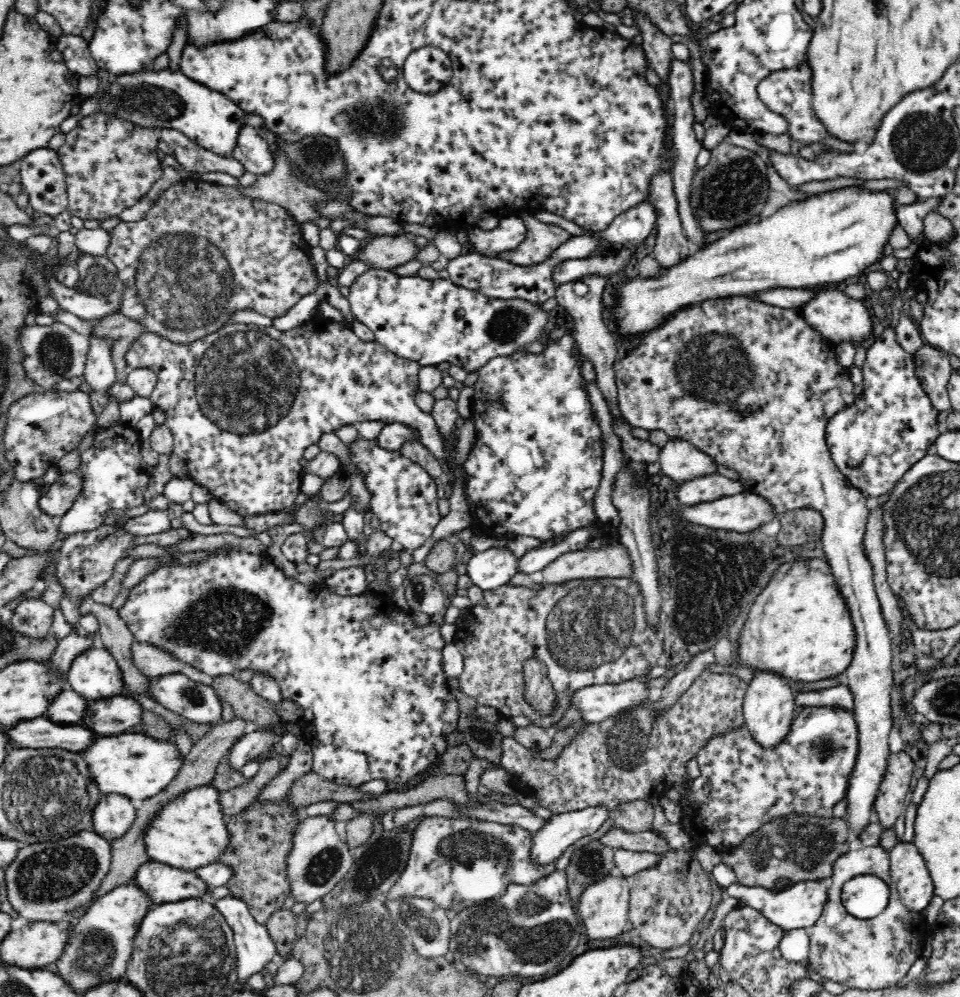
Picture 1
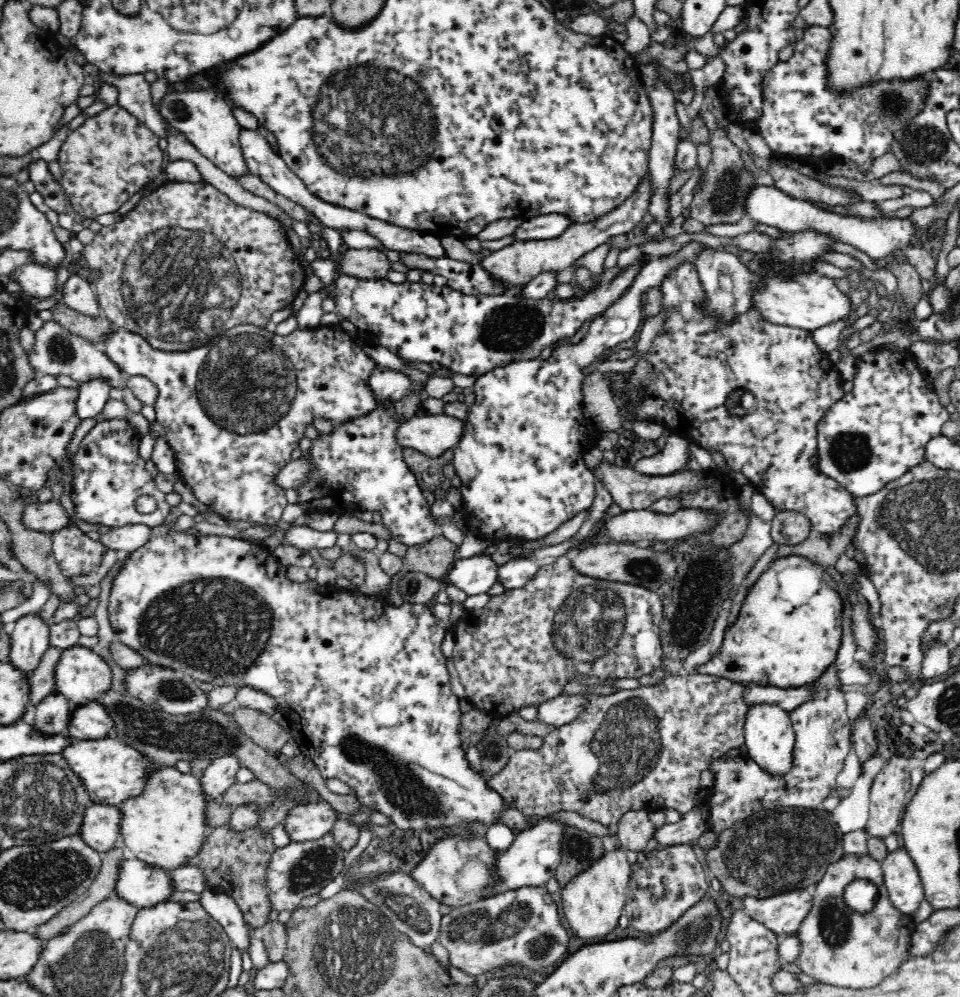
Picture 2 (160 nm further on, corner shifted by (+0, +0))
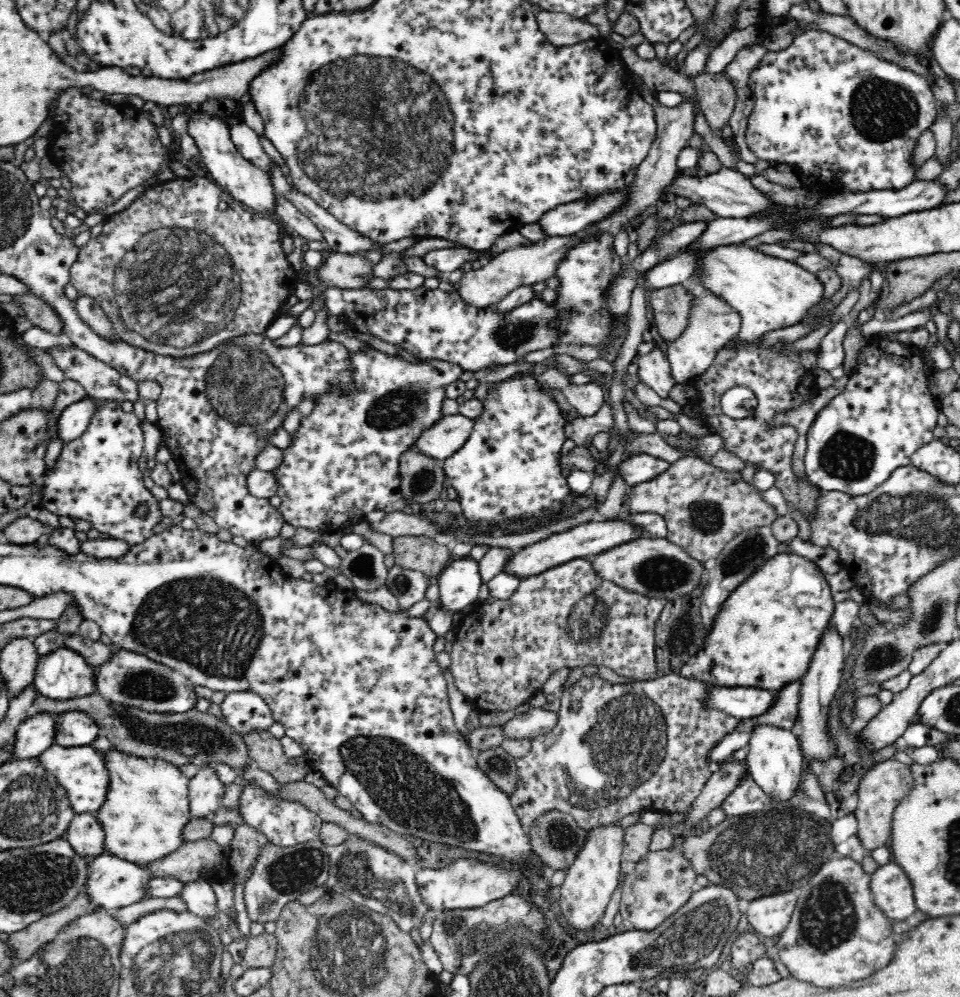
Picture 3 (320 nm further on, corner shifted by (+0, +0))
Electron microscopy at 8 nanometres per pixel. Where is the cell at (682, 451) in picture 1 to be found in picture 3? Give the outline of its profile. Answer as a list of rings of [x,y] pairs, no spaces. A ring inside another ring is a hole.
[[[640,453],[639,455],[632,455],[627,459],[623,459],[623,461],[614,468],[610,468],[606,462],[599,463],[596,466],[596,470],[592,473],[596,477],[611,472],[612,482],[614,482],[617,477],[620,477],[626,486],[630,488],[656,478],[670,465],[670,463],[660,460],[660,458]]]

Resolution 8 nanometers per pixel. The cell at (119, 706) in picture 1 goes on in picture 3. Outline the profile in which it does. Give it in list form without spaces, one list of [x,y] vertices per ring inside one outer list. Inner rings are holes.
[[[68,712],[57,716],[54,743],[63,747],[88,746],[98,738],[98,725],[84,712]]]

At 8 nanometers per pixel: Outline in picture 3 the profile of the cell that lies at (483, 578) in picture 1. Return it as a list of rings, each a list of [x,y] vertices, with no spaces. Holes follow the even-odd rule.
[[[453,558],[439,574],[439,598],[433,604],[433,610],[445,610],[452,614],[462,612],[472,605],[480,592],[480,571],[478,563],[471,558]]]

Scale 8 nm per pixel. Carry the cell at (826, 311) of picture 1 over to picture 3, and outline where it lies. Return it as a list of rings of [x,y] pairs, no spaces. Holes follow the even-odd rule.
[[[740,243],[714,246],[710,250],[707,250],[707,248],[706,250],[700,250],[696,254],[693,275],[697,277],[698,290],[705,288],[705,290],[712,292],[741,315],[741,328],[738,334],[726,345],[726,349],[730,349],[730,351],[737,351],[746,345],[751,345],[770,330],[778,330],[778,328],[786,328],[802,322],[806,311],[810,311],[815,305],[818,305],[824,295],[824,287],[814,273],[792,261],[771,257]]]

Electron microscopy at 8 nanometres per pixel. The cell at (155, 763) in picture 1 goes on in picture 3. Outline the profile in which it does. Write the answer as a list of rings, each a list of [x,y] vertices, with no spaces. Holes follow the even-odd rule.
[[[54,743],[38,757],[40,765],[46,769],[47,774],[57,779],[68,795],[68,803],[74,814],[97,812],[106,800],[109,786],[109,771],[104,767],[104,755],[97,752],[91,745],[63,747]]]

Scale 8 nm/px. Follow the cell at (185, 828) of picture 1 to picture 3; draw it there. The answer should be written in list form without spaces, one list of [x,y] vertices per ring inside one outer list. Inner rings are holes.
[[[113,746],[102,752],[102,755],[104,755],[104,767],[109,771],[109,786],[106,800],[94,813],[94,817],[98,818],[98,823],[104,831],[106,853],[144,866],[148,862],[154,862],[174,852],[183,843],[182,828],[191,819],[190,809],[188,809],[189,780],[184,777],[180,767],[161,758],[140,758],[133,754],[126,754]]]

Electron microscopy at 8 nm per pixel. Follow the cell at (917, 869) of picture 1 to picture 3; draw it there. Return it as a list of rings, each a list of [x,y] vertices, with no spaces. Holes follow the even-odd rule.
[[[890,860],[889,863],[878,867],[870,876],[870,891],[872,891],[872,901],[882,913],[893,922],[905,921],[913,912],[916,911],[912,885],[906,877],[906,873],[902,871],[902,867],[898,863]]]

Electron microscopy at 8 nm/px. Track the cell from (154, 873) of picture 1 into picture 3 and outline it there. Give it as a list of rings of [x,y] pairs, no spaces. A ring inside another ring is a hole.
[[[106,852],[89,858],[86,871],[88,871],[88,876],[86,876],[86,884],[82,892],[88,895],[88,901],[94,908],[108,910],[122,908],[144,899],[144,886],[150,880],[150,875],[144,866],[130,863]]]

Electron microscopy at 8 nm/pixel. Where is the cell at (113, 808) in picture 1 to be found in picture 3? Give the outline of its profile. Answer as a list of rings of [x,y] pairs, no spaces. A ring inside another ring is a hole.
[[[91,813],[75,814],[64,838],[78,855],[94,858],[104,852],[104,831],[98,823],[98,818]]]

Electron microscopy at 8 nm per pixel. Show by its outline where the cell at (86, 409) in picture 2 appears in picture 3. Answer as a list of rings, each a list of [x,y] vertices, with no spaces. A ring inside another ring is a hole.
[[[84,398],[80,402],[66,406],[58,420],[56,420],[56,438],[62,441],[63,445],[79,438],[86,430],[90,416],[94,412],[95,402],[89,398]]]

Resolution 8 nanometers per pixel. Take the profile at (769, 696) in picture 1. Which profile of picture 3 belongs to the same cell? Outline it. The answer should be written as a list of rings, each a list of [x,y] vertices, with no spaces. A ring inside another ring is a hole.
[[[770,725],[756,727],[749,740],[746,768],[755,784],[768,796],[768,799],[789,804],[801,784],[803,753],[799,740],[791,731]]]

